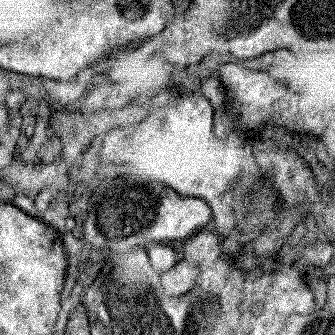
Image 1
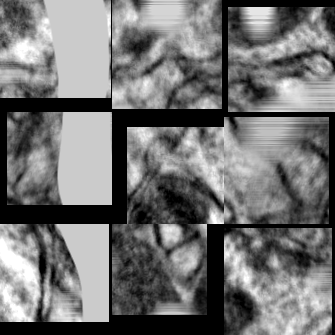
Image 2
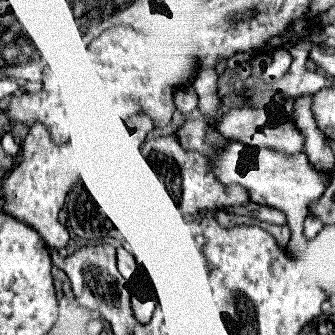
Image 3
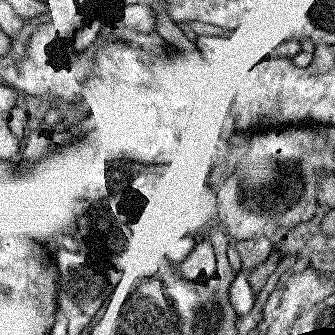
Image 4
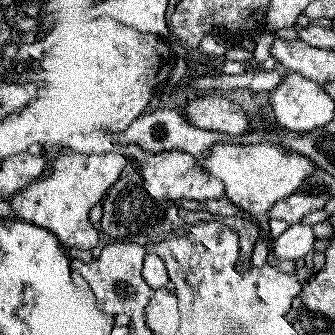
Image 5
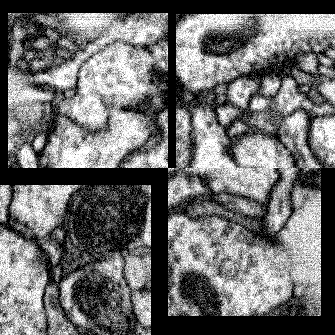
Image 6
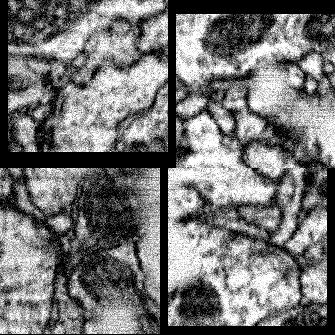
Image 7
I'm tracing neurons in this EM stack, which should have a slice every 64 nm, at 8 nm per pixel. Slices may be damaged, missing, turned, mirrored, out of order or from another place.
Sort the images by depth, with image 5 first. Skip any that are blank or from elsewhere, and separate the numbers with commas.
5, 3, 6, 7, 2, 1, 4

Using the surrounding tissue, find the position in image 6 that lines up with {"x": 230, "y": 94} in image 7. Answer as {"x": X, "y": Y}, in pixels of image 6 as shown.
{"x": 230, "y": 95}

